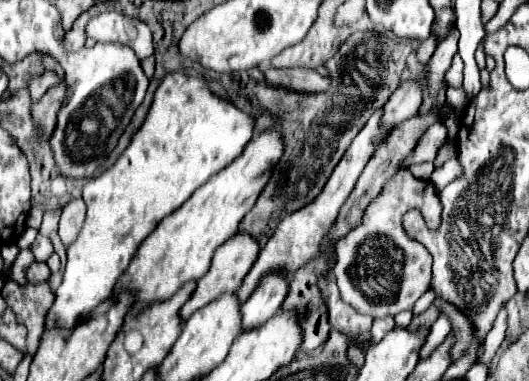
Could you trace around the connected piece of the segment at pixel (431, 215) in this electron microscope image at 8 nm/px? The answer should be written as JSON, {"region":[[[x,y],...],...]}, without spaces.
{"region":[[[408,169],[392,175],[378,193],[378,199],[366,207],[360,227],[354,227],[354,231],[346,233],[336,243],[336,265],[332,271],[342,301],[372,319],[394,317],[404,309],[412,309],[416,299],[430,289],[432,259],[422,243],[410,239],[406,231],[402,231],[402,217],[410,209],[420,209],[428,225],[436,227],[440,223],[440,207],[432,183],[416,179]]]}

